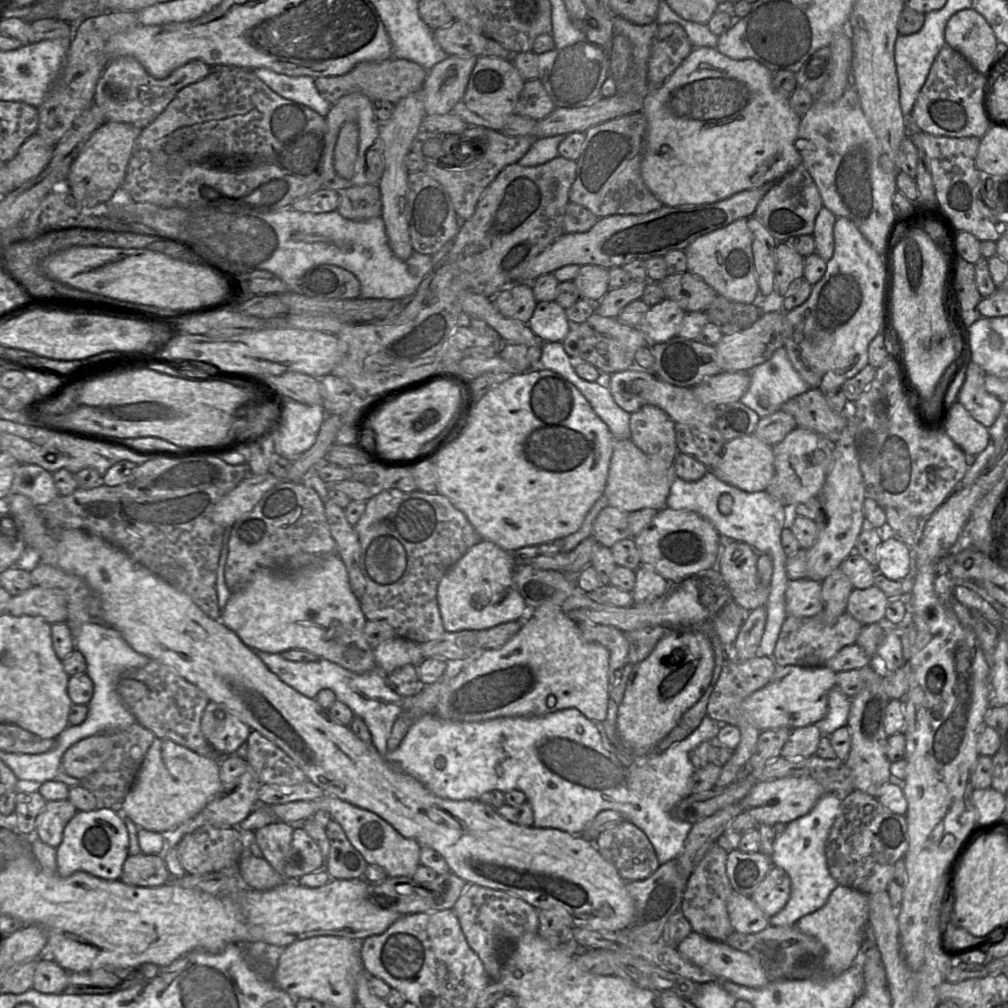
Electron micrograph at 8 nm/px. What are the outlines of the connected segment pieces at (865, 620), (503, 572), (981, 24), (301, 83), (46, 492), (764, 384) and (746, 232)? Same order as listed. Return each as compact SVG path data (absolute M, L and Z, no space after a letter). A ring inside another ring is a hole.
M875 585L866 588L853 588L851 591L846 612L863 625L886 621L885 609L889 599Z
M483 539L479 543L472 546L453 566L446 571L438 584L437 602L444 630L446 632L457 632L461 630L484 630L509 621L521 621L521 616L528 613L529 609L526 608L526 604L518 592L515 583L513 582L512 576L515 568L516 564L512 554L506 550L503 550L493 542Z
M973 8L958 11L945 28L945 43L960 52L980 73L984 73L995 58L998 40L985 18Z
M265 68L249 70L279 96L305 105L323 117L333 106L319 94L313 77L292 77Z
M20 464L12 482L10 494L20 493L42 507L58 496L53 474L35 464Z
M783 346L768 361L751 369L749 375L749 388L739 402L756 412L760 418L774 414L788 400L811 389L794 369ZM760 395L769 397L767 408L758 404Z
M746 218L698 237L684 251L687 271L705 281L718 295L741 303L755 303L761 298L754 267L752 234Z

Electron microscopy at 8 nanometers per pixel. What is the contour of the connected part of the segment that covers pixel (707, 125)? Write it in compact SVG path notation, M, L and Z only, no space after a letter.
M699 47L693 48L691 53L686 57L686 59L676 68L676 70L666 79L664 83L659 85L657 88L653 88L644 100L644 105L642 109L642 113L644 114L647 120L647 134L646 134L646 142L644 147L644 154L641 162L641 176L646 184L647 188L651 191L651 193L665 206L681 206L681 205L699 205L699 204L710 204L714 203L726 198L733 196L734 194L744 191L747 189L755 189L761 187L767 183L775 183L781 178L783 178L786 174L795 169L799 164L802 163L802 158L800 155L800 151L795 148L795 141L797 139L797 134L799 130L799 125L801 122L801 117L799 117L790 107L789 98L782 97L781 95L774 92L772 88L772 80L774 73L770 71L768 68L763 66L756 60L753 59L745 59L745 60L734 60L723 54L721 54L715 48L709 47Z

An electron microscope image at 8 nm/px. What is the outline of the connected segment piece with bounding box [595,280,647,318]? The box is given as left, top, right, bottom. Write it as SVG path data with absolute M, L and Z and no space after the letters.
M632 280L624 287L611 288L596 304L595 313L616 318L621 310L634 300L640 299L647 281Z

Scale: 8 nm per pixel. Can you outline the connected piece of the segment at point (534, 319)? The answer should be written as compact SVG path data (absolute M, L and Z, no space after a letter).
M539 301L528 324L542 342L562 342L571 323L566 311L556 301Z

